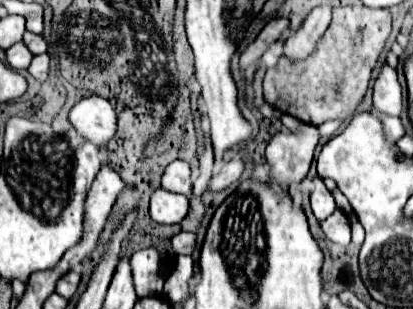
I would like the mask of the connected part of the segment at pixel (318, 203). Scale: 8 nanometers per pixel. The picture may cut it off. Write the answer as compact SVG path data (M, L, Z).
M315 175L313 179L315 179L315 189L313 189L313 193L311 193L311 209L313 209L315 217L317 217L319 221L323 221L323 219L327 219L327 217L335 211L335 199L333 199L333 195L327 191L327 187L325 187L325 183L321 181L319 175Z

